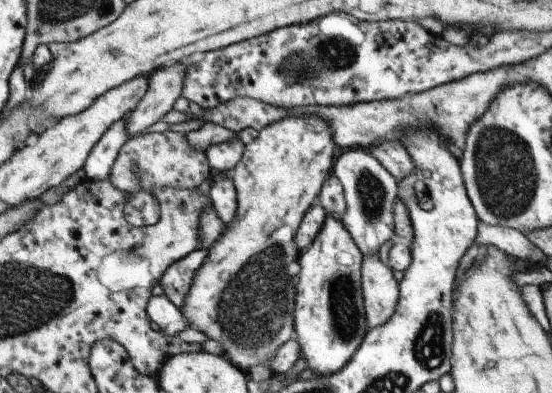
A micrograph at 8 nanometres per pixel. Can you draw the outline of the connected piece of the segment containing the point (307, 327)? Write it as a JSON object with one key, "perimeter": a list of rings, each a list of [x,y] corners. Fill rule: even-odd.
{"perimeter":[[[324,215],[313,241],[298,256],[298,282],[294,297],[294,332],[301,358],[317,376],[343,367],[368,330],[360,290],[362,253],[337,219]]]}

